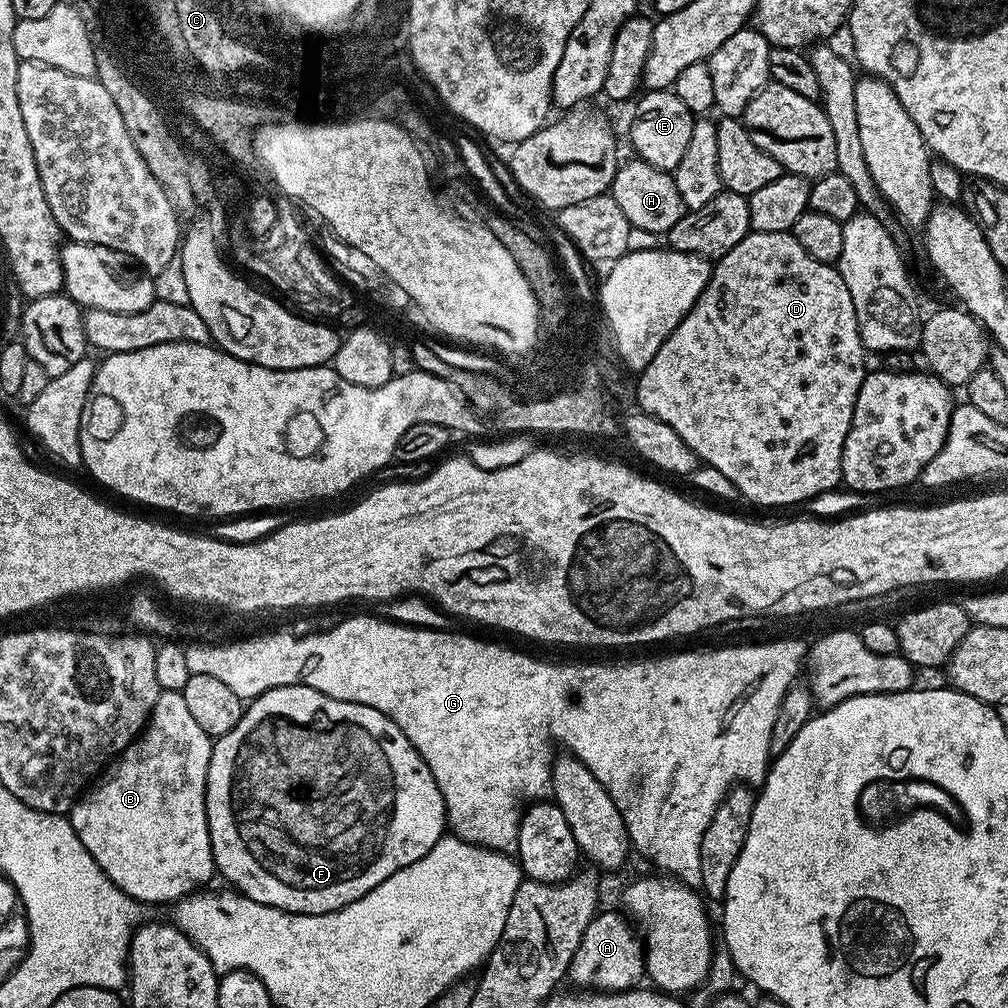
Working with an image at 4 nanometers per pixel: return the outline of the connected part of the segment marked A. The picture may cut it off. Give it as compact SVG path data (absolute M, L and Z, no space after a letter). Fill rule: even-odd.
M597 911L590 926L586 926L586 934L582 934L582 942L572 959L570 980L580 990L627 992L645 979L644 945L638 939L637 929L627 915L619 911L604 911Z

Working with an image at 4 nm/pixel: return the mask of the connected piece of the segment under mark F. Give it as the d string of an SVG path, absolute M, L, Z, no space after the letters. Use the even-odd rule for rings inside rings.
M305 684L266 690L245 707L244 713L238 718L238 726L234 726L230 734L215 737L206 774L206 818L216 872L224 875L235 891L271 908L311 916L350 906L350 902L386 882L390 874L418 862L418 858L425 856L446 832L444 795L442 790L438 790L438 782L434 782L430 766L426 766L422 754L414 750L410 738L406 738L406 734L402 734L402 730L398 730L398 726L390 722L382 710L374 710L374 706L362 706L358 702L330 698Z

